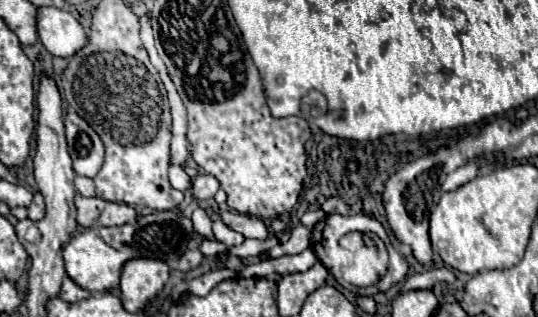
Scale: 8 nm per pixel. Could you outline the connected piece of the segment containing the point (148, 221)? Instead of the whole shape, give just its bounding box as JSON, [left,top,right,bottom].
[64,209,198,293]

